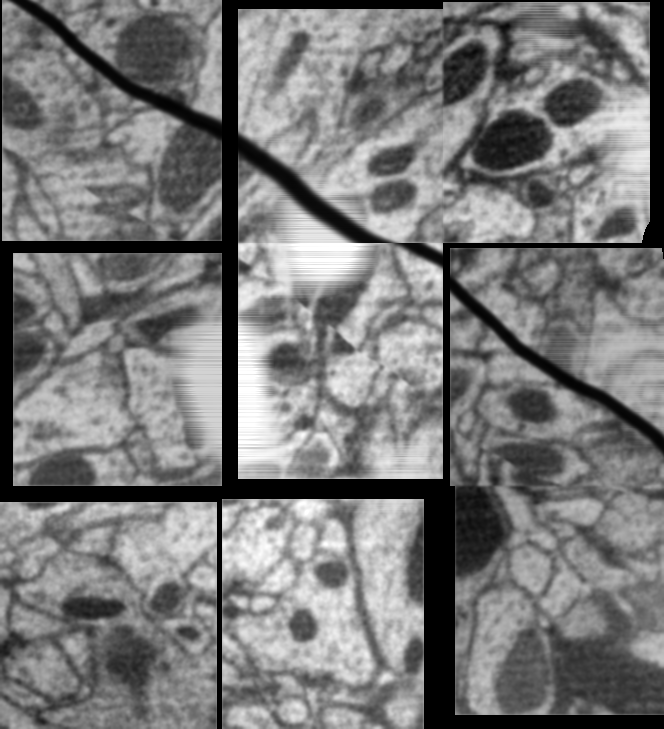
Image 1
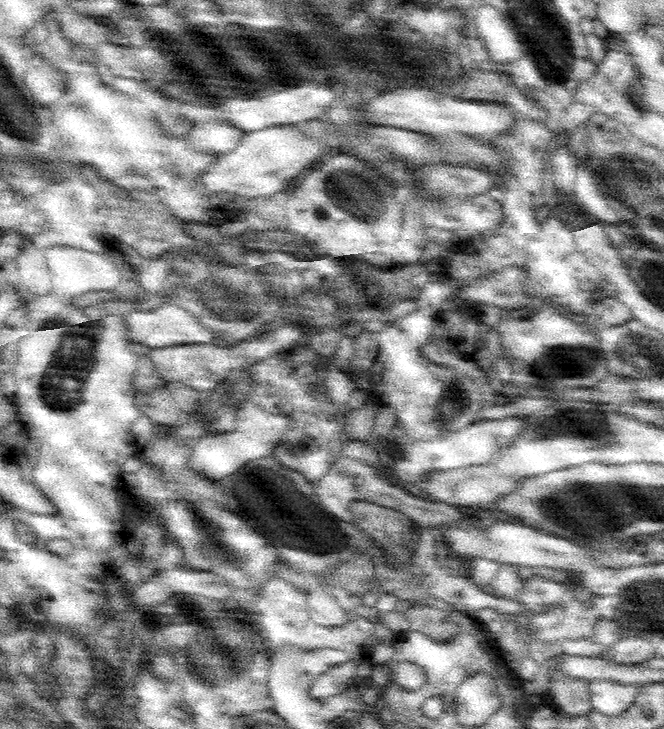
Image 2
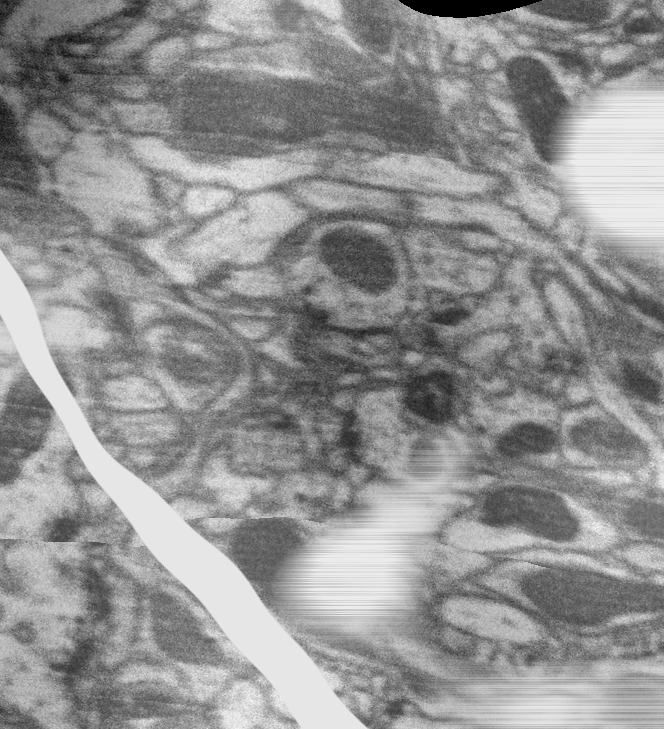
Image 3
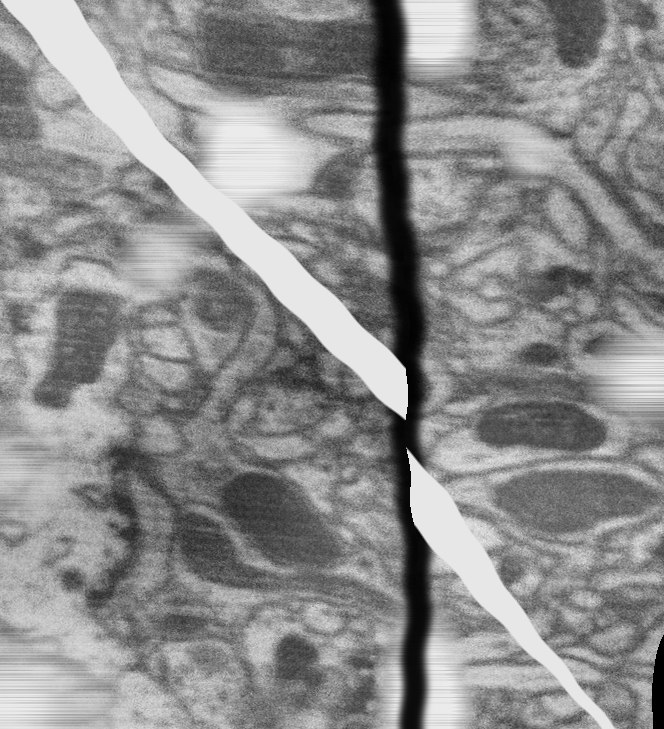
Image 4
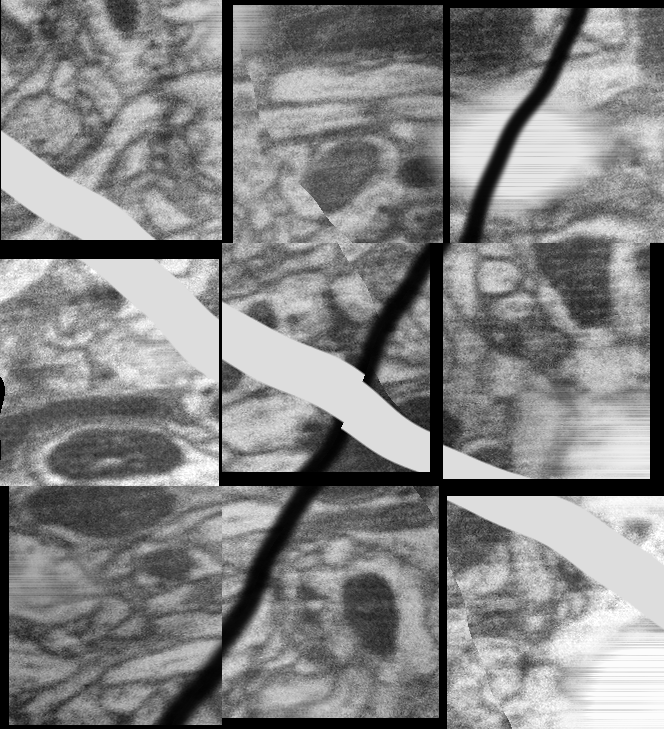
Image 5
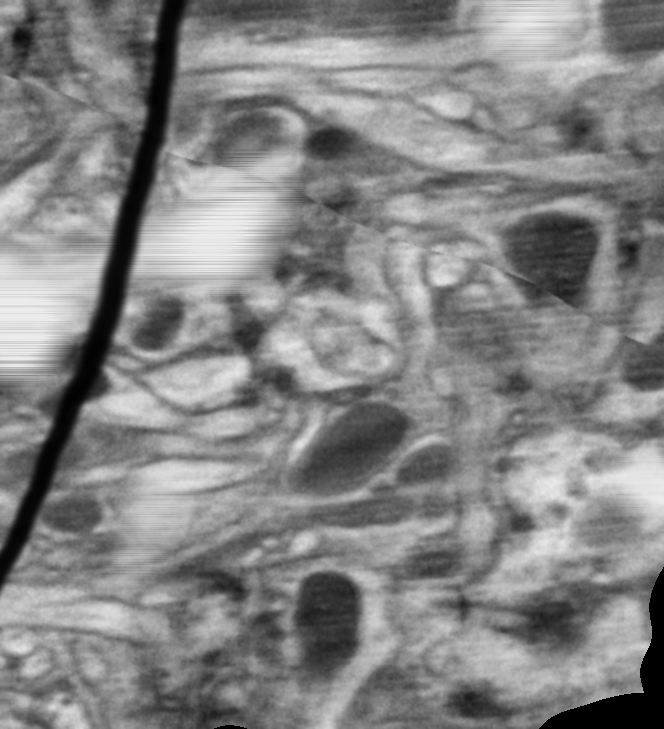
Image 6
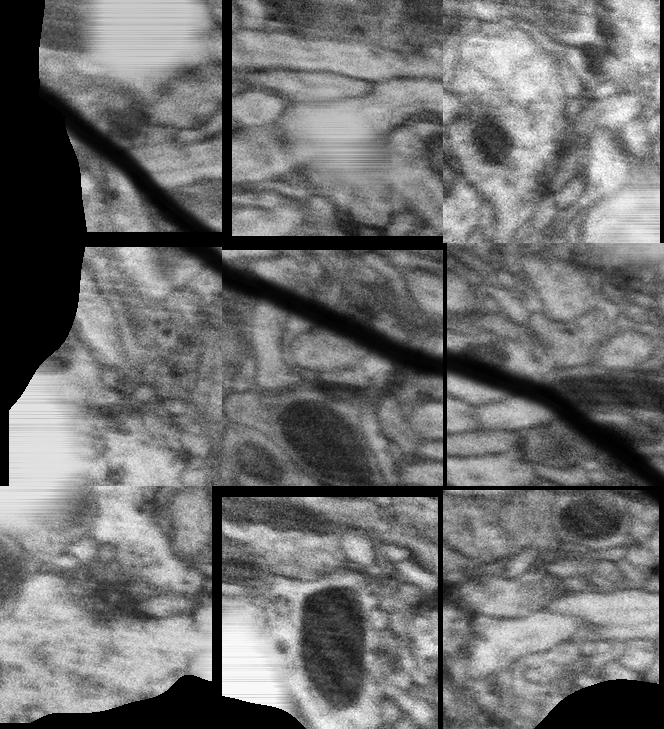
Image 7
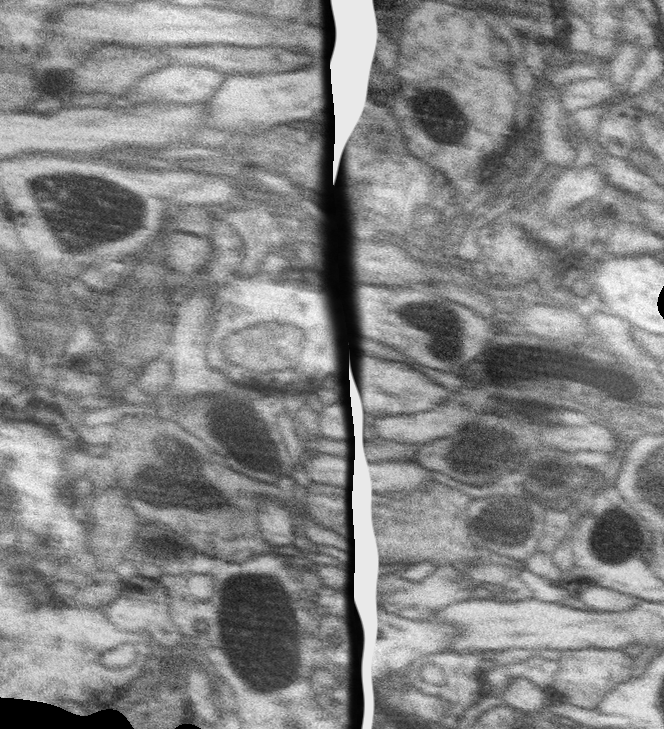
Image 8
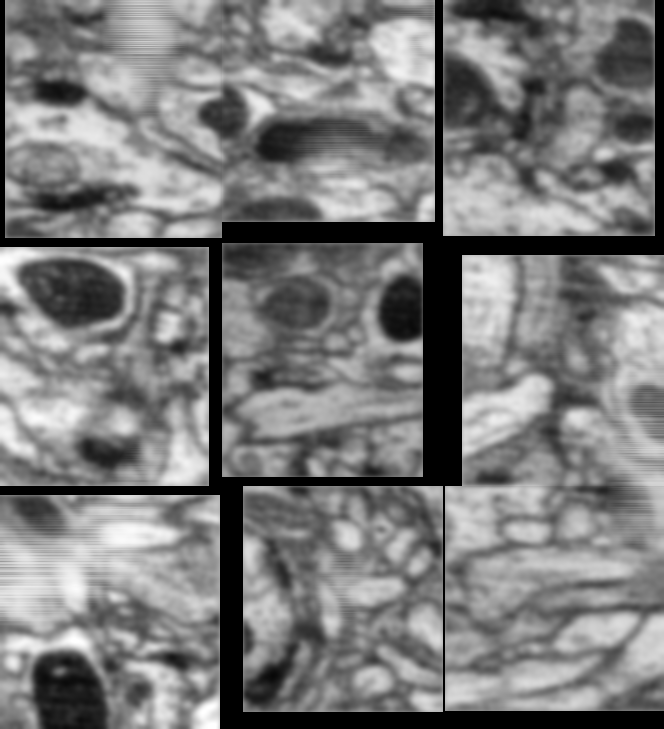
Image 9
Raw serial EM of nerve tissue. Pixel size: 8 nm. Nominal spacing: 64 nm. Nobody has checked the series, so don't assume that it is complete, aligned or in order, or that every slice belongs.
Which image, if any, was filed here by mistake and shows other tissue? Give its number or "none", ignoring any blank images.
1

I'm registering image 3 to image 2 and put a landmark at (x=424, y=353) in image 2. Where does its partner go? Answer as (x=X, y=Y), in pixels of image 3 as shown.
(x=401, y=417)

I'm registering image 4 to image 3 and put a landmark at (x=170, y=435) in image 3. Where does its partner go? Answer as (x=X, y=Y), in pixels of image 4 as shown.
(x=201, y=386)

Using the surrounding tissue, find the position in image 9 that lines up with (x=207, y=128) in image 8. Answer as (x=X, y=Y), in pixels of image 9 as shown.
(x=635, y=667)

